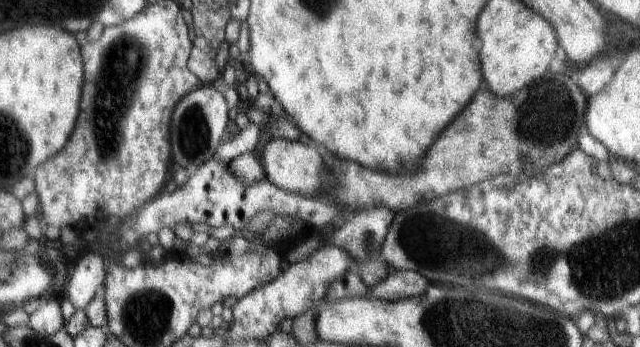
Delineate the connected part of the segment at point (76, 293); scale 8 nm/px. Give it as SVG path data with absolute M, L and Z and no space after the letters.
M88 253L79 260L69 278L66 296L76 310L85 310L105 283L104 263L100 255Z

